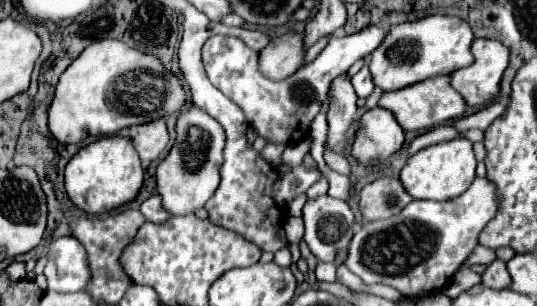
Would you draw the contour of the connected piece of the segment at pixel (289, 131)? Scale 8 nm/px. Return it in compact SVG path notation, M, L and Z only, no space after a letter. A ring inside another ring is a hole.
M372 24L356 34L332 36L314 62L302 66L284 82L268 82L258 70L258 54L234 36L208 38L202 48L202 62L210 82L244 110L248 122L258 130L260 136L268 138L268 142L296 144L308 136L310 122L320 112L320 104L324 102L332 80L348 72L354 62L370 56L384 42L386 34L386 28Z

